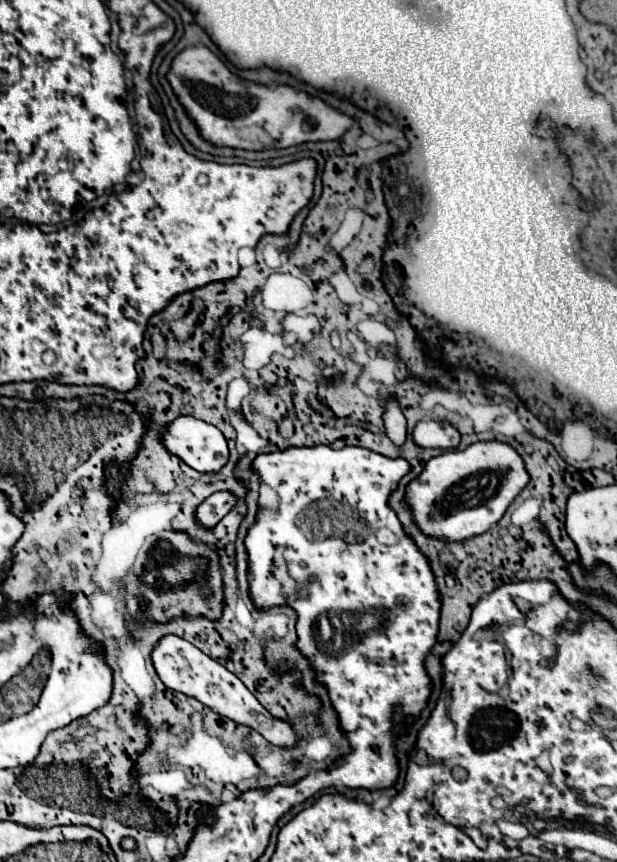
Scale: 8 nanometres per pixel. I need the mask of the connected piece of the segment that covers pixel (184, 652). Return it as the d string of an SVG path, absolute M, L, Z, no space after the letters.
M165 636L159 642L159 646L153 650L151 658L159 678L163 680L167 688L199 700L203 706L211 708L215 714L223 718L233 720L235 724L241 724L259 732L267 742L271 742L277 748L293 748L299 742L297 730L293 728L289 720L273 718L235 674L225 670L221 664L211 660L207 654L203 654L199 648L195 648L187 640L177 636Z

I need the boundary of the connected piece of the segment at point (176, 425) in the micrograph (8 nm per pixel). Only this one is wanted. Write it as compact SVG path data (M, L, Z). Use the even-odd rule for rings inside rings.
M179 416L163 434L163 444L201 473L217 472L229 460L225 436L215 426L191 416Z

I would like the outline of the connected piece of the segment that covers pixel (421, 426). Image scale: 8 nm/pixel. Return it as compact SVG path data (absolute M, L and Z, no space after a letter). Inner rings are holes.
M423 418L413 430L413 440L421 448L457 448L461 434L449 422L437 422L433 418Z

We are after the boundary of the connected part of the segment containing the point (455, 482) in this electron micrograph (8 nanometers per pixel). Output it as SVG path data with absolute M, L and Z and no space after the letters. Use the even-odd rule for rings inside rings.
M475 442L465 450L447 450L425 464L423 474L409 484L409 508L427 536L467 540L495 526L517 494L529 484L523 458L505 442Z

